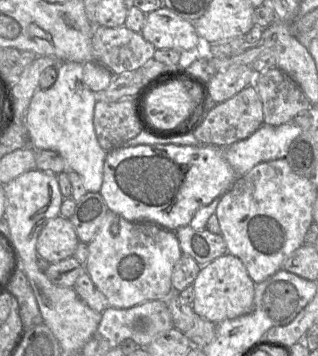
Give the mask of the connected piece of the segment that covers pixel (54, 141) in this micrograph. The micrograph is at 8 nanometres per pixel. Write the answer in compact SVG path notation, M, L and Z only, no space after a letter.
M64 62L57 71L58 78L48 89L38 88L34 93L26 115L31 147L35 150L52 150L60 153L69 170L77 172L83 180L87 192L100 192L103 184L104 161L108 154L99 144L94 128L94 108L96 94L83 83L83 63Z

